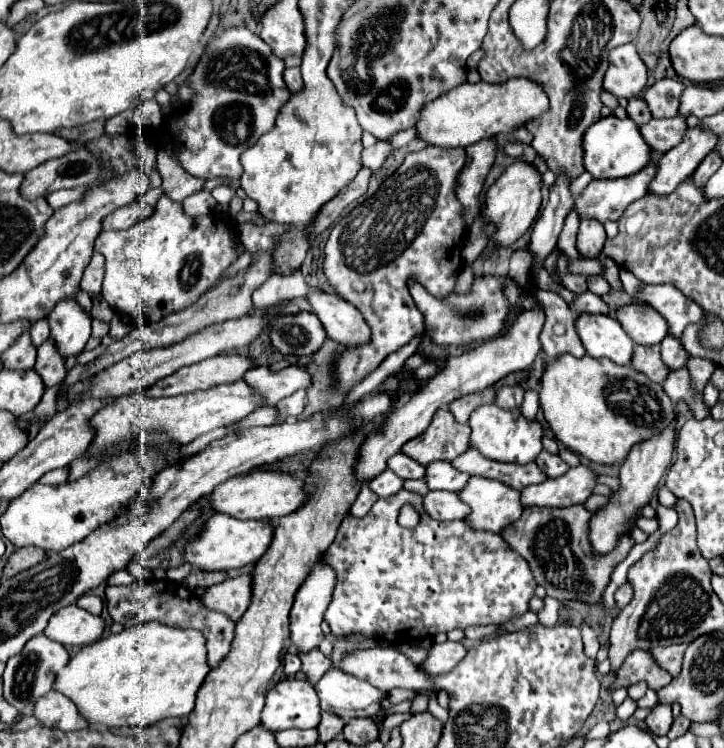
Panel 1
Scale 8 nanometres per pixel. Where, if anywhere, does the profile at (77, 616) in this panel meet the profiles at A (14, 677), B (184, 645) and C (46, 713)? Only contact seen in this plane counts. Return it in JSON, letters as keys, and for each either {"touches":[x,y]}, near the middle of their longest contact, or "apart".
{"A":{"touches":[53,639]},"B":{"touches":[89,643]},"C":"apart"}

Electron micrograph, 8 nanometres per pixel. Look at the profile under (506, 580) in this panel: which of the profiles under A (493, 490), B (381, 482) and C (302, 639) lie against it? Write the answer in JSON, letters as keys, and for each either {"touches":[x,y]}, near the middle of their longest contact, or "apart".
{"A":{"touches":[479,530]},"B":{"touches":[392,494]},"C":{"touches":[335,583]}}

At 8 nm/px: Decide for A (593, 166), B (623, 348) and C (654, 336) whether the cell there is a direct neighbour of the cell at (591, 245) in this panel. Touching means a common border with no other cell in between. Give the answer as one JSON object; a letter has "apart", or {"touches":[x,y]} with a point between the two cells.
{"A":"apart","B":"apart","C":"apart"}

